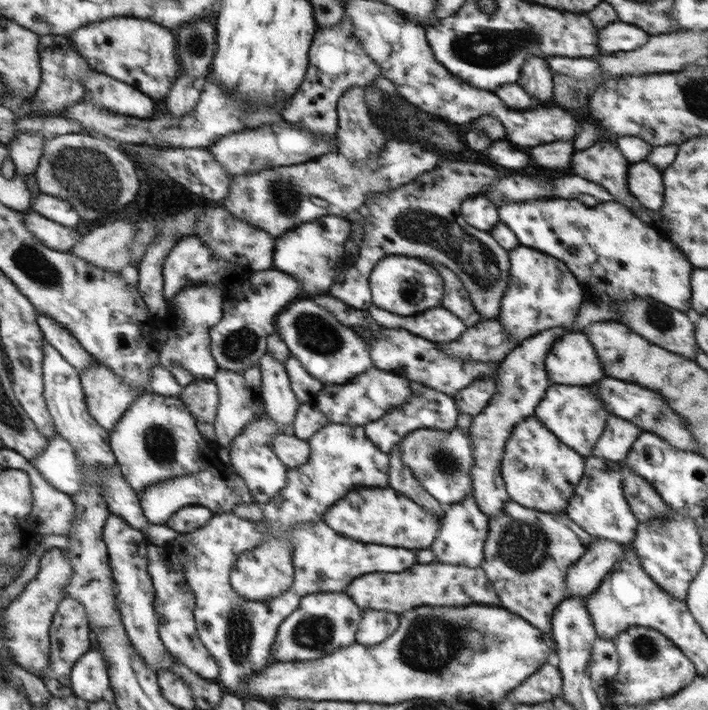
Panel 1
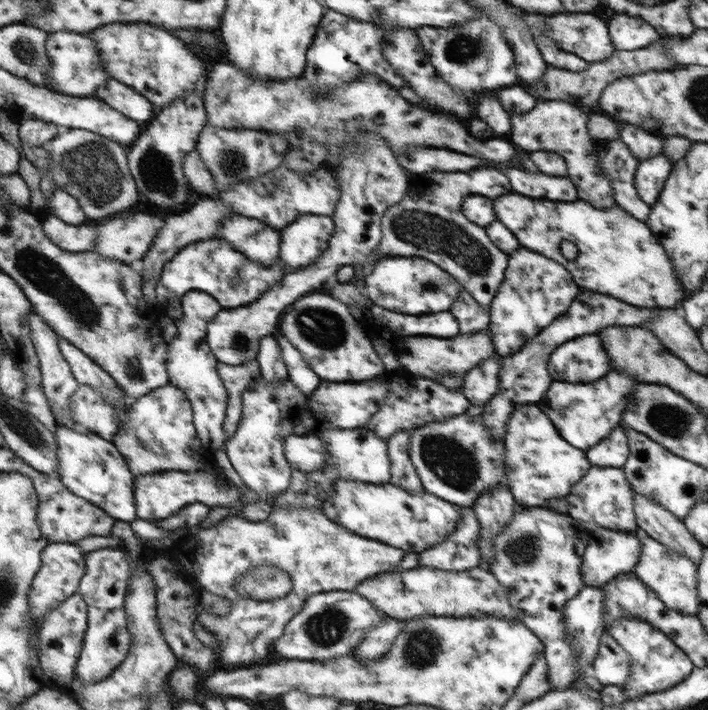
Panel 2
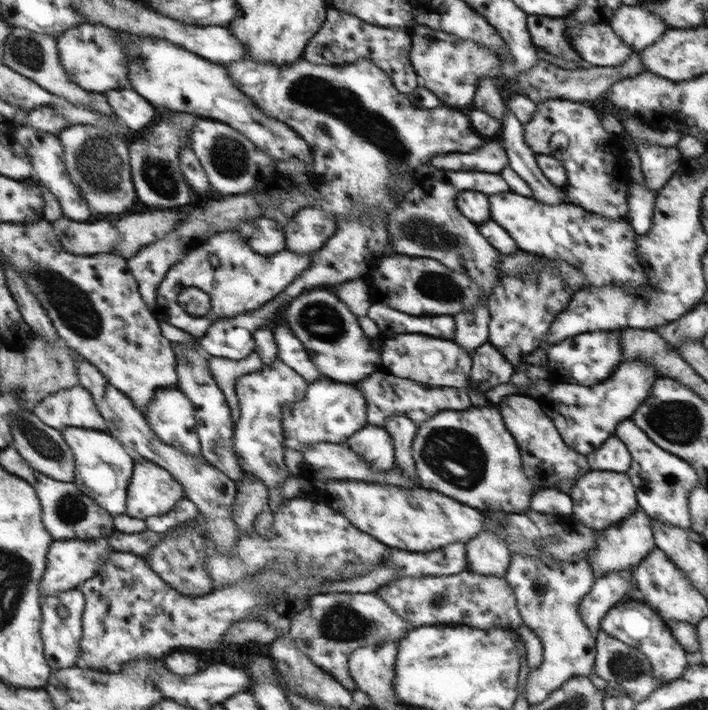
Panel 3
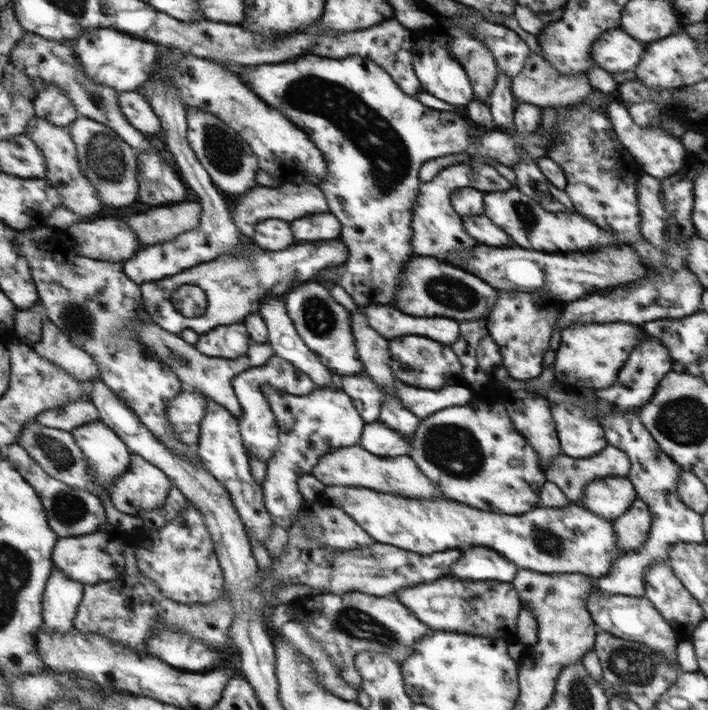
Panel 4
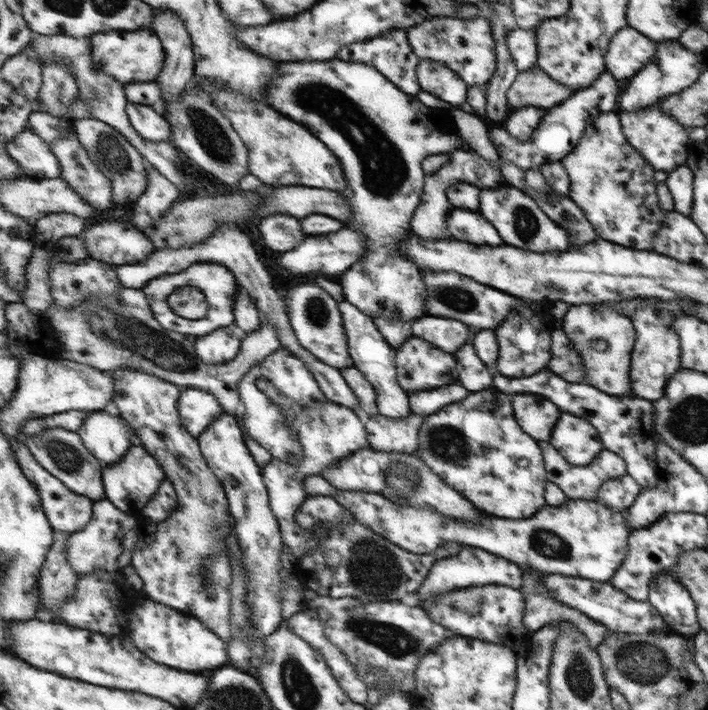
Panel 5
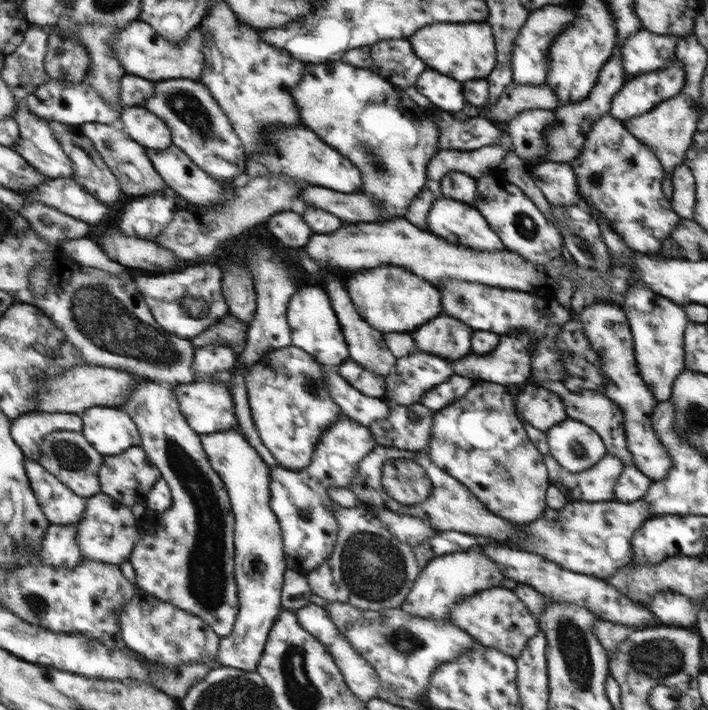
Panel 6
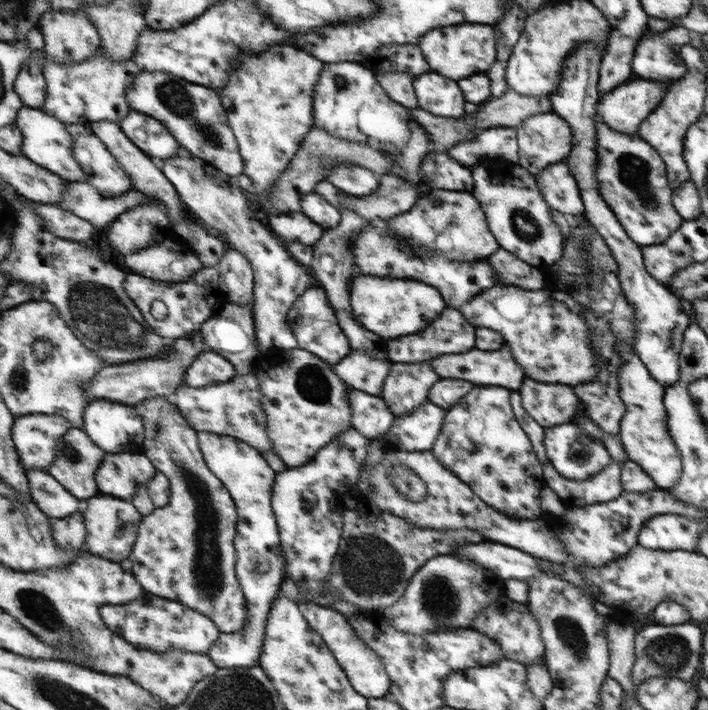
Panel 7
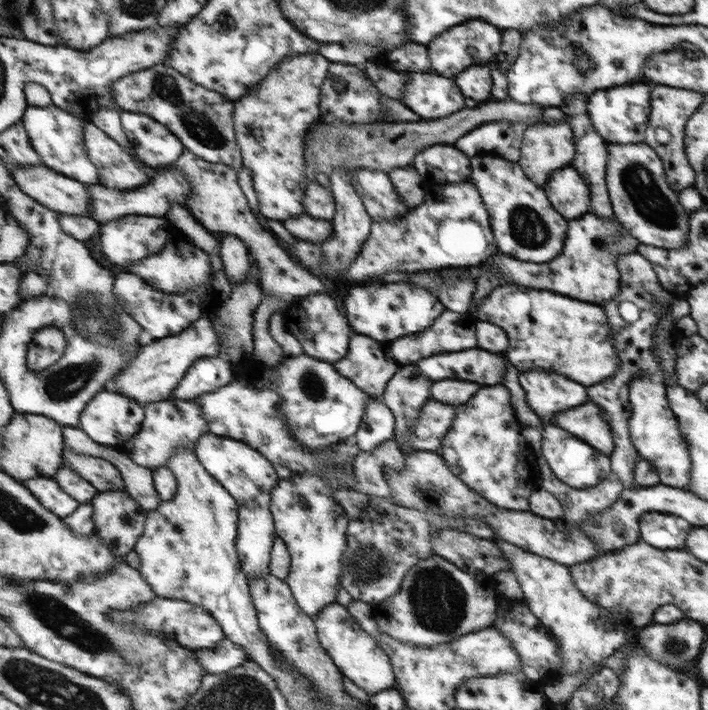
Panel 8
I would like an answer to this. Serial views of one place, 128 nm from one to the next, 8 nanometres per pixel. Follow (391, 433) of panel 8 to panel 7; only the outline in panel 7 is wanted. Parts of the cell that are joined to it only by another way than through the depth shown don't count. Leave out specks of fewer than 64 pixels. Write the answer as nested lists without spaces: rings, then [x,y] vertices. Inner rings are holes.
[[[348,387],[352,408],[352,429],[361,437],[377,439],[388,433],[395,421],[395,416],[384,402],[365,391]]]

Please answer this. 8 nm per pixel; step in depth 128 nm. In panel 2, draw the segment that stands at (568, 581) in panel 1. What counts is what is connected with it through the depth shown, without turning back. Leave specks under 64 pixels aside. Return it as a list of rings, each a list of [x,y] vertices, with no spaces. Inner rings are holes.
[[[595,527],[588,532],[591,540],[584,550],[583,561],[580,566],[581,578],[584,579],[585,586],[601,587],[619,573],[631,572],[634,569],[640,556],[640,540],[637,537],[637,531],[639,528],[633,532],[625,531],[623,533],[623,531]]]

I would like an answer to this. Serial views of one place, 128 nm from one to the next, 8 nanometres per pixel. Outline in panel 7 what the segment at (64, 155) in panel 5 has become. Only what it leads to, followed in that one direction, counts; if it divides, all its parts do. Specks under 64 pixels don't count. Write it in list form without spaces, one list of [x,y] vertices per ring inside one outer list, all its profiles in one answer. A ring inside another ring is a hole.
[[[89,123],[68,124],[76,138],[73,154],[87,174],[87,182],[106,197],[119,197],[133,189],[133,181]]]

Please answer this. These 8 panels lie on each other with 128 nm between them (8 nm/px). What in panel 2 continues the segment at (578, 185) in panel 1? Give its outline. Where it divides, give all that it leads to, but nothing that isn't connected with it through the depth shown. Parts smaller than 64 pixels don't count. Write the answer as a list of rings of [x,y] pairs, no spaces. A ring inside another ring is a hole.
[[[507,168],[509,184],[515,194],[525,194],[529,198],[545,198],[553,201],[576,201],[577,190],[573,188],[569,176],[543,176],[543,174],[523,174],[521,170]]]

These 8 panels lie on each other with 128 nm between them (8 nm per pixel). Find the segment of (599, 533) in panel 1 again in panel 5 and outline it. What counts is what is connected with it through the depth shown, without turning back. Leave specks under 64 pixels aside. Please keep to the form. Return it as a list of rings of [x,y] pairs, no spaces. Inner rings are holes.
[[[626,473],[624,476],[605,483],[596,495],[595,501],[621,511],[621,509],[627,509],[628,506],[633,505],[642,490],[640,484]]]

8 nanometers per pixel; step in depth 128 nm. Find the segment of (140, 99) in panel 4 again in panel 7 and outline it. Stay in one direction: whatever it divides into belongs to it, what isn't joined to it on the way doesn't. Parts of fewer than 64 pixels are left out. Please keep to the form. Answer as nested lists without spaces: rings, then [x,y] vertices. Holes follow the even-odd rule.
[[[131,110],[119,123],[125,134],[154,160],[169,160],[179,151],[179,143],[160,119]]]

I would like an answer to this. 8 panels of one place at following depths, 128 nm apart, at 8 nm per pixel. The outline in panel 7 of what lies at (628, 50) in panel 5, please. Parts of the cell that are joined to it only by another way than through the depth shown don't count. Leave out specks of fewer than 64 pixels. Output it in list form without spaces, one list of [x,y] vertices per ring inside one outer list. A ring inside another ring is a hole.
[[[673,26],[661,33],[640,36],[633,50],[631,69],[634,78],[671,84],[685,77],[687,66],[671,46],[689,40],[687,29]]]

